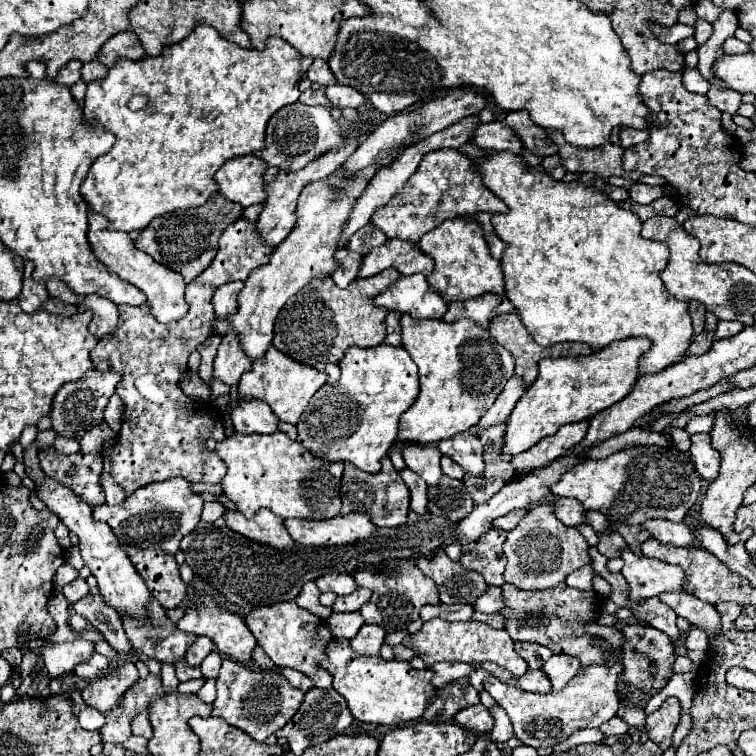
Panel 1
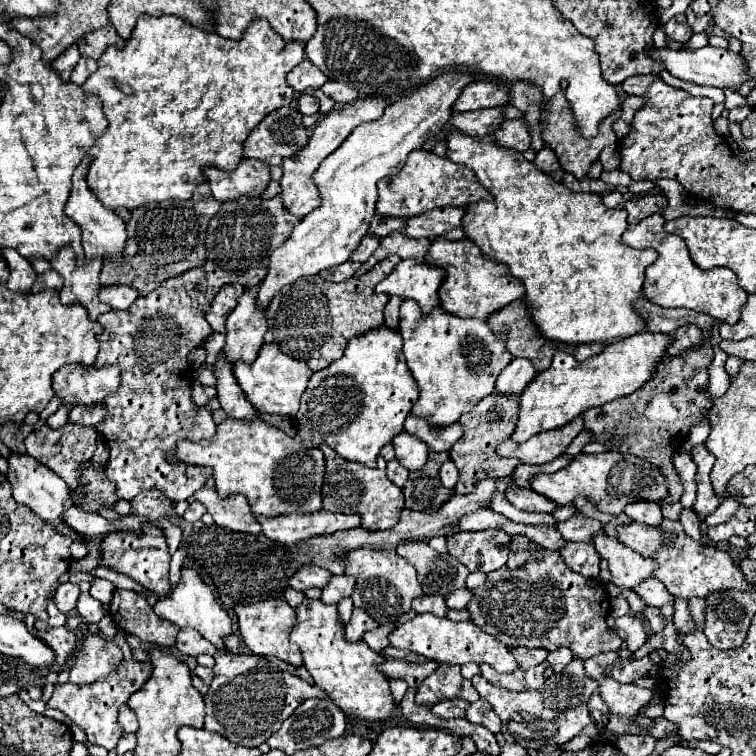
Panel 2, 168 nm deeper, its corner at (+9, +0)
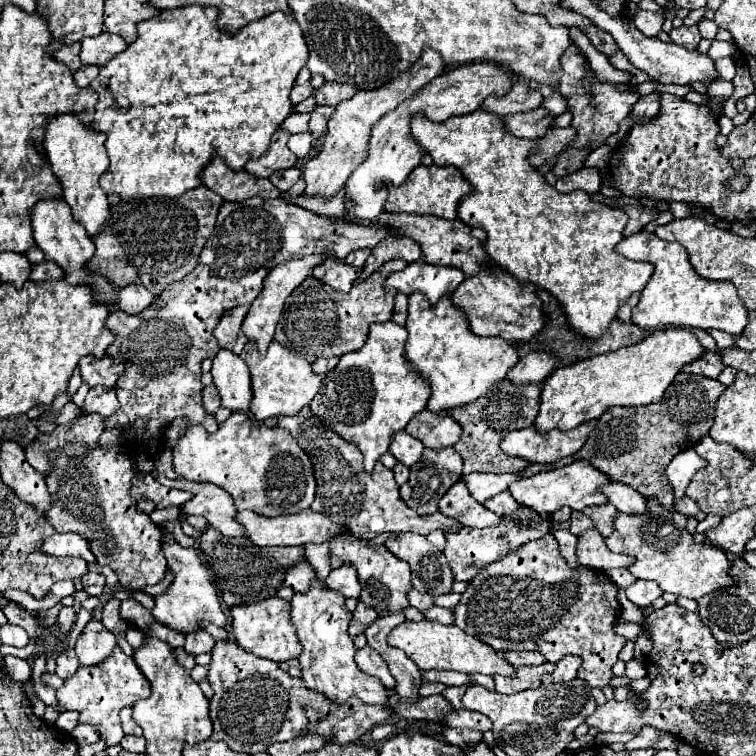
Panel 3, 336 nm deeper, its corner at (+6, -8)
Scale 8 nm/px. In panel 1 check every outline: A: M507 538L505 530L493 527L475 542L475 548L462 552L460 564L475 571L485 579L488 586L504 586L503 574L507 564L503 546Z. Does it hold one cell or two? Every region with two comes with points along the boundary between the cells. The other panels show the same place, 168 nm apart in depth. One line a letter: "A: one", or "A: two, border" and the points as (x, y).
A: one

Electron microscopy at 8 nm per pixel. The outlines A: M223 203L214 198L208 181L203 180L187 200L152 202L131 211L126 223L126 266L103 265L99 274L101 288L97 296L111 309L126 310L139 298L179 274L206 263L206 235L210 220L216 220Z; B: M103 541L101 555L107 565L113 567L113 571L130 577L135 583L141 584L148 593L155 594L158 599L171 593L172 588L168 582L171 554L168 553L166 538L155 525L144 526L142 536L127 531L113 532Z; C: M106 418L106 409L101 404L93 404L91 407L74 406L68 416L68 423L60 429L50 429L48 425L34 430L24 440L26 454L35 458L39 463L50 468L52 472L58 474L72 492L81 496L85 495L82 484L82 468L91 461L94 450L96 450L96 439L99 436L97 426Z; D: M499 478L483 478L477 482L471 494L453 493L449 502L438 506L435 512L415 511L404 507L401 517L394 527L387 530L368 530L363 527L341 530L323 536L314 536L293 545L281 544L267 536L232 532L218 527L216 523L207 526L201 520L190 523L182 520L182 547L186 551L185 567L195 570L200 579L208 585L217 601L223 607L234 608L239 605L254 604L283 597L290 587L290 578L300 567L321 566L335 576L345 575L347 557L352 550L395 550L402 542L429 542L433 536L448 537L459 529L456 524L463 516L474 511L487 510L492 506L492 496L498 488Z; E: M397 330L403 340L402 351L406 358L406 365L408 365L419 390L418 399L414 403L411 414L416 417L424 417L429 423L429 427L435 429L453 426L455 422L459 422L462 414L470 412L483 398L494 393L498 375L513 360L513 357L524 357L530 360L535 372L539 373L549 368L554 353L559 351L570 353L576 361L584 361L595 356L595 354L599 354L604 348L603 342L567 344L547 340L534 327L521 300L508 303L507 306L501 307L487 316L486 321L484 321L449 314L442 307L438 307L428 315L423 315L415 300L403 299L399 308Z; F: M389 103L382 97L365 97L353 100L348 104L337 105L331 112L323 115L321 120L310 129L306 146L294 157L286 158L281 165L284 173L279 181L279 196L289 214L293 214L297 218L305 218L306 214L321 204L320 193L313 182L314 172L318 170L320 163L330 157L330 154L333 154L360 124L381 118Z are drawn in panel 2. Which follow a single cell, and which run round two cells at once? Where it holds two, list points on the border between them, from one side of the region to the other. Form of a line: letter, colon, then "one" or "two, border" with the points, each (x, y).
A: two, border (101, 286), (111, 283), (129, 285), (137, 291), (138, 295)
B: one
C: two, border (68, 422), (88, 425), (96, 429)
D: one
E: two, border (486, 321), (485, 323), (489, 329), (513, 356)
F: one

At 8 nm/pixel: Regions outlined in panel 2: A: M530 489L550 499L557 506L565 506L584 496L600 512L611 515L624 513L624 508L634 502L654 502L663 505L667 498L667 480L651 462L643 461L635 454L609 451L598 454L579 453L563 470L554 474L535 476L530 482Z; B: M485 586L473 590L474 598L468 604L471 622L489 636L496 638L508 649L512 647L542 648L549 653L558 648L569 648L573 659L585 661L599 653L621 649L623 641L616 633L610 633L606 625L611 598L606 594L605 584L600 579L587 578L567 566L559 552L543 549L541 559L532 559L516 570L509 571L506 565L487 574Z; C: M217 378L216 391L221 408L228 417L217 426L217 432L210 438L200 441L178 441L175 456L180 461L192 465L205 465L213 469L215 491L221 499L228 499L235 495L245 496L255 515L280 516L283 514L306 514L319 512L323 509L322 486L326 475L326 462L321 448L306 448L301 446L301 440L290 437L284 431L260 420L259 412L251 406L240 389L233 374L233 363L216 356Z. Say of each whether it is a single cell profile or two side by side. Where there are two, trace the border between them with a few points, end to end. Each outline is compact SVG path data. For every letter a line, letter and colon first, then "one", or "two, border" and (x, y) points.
A: one
B: one
C: two, border (228, 417), (242, 421), (257, 419)

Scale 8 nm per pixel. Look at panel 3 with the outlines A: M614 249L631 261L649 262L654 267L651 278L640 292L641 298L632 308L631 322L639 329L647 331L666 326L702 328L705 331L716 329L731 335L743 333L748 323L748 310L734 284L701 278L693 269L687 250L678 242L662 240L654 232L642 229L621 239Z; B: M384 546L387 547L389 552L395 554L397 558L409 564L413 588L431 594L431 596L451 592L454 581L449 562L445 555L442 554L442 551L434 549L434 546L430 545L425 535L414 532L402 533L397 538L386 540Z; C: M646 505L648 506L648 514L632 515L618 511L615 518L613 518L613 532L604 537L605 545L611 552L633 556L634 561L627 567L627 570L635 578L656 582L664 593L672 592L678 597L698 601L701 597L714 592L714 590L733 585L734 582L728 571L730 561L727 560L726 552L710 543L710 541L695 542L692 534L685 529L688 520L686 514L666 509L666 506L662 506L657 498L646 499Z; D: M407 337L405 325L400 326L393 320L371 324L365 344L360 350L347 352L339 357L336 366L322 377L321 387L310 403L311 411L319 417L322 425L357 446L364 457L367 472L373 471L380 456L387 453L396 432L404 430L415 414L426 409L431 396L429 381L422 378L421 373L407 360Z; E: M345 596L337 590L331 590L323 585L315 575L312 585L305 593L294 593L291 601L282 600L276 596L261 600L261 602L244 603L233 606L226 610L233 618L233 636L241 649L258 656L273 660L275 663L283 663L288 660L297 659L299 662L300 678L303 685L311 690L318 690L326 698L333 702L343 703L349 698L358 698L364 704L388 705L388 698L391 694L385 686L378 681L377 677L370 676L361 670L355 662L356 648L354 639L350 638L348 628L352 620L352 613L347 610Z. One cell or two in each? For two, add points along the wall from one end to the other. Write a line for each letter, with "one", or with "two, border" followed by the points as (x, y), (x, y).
A: one
B: one
C: one
D: one
E: two, border (290, 601), (290, 621), (301, 647), (297, 658)

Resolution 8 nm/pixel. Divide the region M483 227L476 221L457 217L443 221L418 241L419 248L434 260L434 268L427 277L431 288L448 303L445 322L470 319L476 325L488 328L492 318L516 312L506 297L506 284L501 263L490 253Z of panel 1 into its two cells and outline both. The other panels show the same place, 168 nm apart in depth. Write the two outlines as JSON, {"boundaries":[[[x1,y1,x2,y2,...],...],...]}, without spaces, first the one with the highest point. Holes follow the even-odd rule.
{"boundaries":[[[457,217,443,221,418,241,419,248,434,260,434,268,427,277,431,288,447,303,467,301,484,294,506,295,506,284,501,263,490,253,483,227,476,221]],[[484,294,477,299,448,303,448,310,442,320,456,322,456,320,470,319,476,322,476,325,488,328,495,316,513,312,516,312,515,306,506,295]]]}

